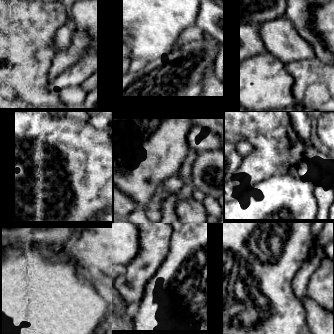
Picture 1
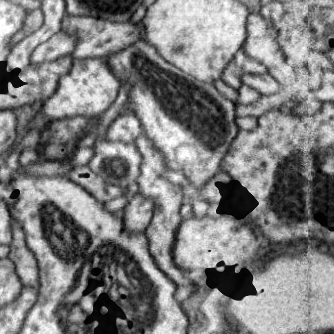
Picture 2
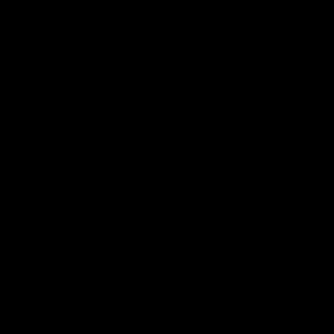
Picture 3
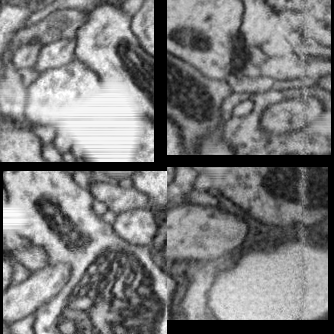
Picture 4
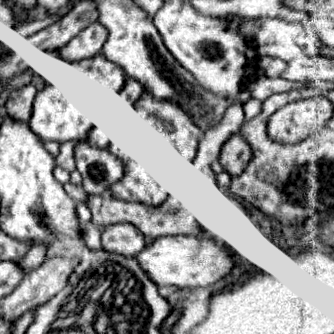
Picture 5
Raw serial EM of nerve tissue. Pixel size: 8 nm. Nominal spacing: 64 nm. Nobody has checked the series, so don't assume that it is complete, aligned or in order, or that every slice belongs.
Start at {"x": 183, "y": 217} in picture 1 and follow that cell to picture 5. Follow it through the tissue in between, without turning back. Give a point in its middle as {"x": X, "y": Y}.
{"x": 126, "y": 239}

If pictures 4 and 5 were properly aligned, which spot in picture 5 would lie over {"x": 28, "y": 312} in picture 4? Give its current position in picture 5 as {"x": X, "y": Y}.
{"x": 17, "y": 321}

